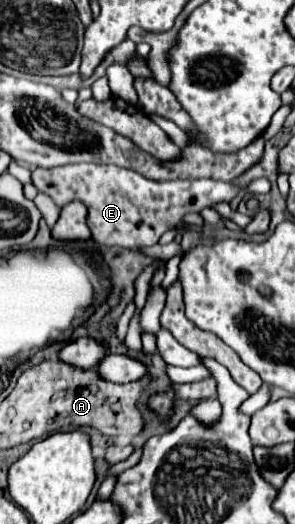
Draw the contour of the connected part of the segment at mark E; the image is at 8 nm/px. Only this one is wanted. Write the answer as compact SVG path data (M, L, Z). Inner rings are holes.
M76 163L54 169L34 169L32 183L40 193L52 197L58 207L70 201L82 201L88 209L88 227L92 241L98 245L116 243L122 247L142 247L156 245L162 233L180 225L186 213L202 211L218 201L232 201L238 195L238 187L224 181L196 179L196 181L152 181L134 173L132 169L122 169L116 165L96 165L96 163Z

